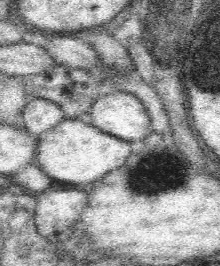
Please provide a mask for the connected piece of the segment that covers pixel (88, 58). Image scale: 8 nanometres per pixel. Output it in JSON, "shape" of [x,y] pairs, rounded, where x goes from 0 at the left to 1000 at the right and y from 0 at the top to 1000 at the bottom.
{"shape":[[[223,135],[173,162],[245,218],[259,244],[350,256],[405,256],[441,237],[432,184],[368,143],[323,135]]]}

